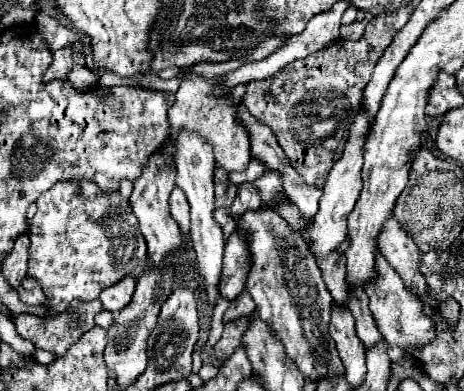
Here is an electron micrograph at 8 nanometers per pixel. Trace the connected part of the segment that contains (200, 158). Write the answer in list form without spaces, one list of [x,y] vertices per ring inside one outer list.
[[[182,133],[178,137],[178,155],[176,155],[176,185],[184,191],[190,203],[190,237],[196,253],[196,271],[202,277],[204,291],[208,295],[208,303],[214,307],[220,297],[220,273],[222,273],[222,255],[224,255],[224,235],[222,227],[214,219],[214,155],[208,141],[204,141],[198,133]]]

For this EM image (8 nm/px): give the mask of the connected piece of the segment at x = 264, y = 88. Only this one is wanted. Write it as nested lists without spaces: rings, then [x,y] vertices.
[[[402,7],[384,15],[372,17],[358,41],[336,39],[328,47],[286,65],[268,79],[250,81],[244,95],[248,111],[266,123],[286,157],[308,185],[324,187],[328,171],[340,159],[350,135],[352,119],[360,111],[362,91],[368,85],[372,67],[384,55],[388,43],[396,37],[396,31],[412,17],[414,7]]]

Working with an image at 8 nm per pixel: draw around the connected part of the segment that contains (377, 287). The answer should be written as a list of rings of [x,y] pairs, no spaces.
[[[380,253],[376,257],[376,271],[378,271],[378,275],[376,275],[374,283],[368,283],[368,287],[364,291],[370,297],[370,311],[376,319],[380,333],[384,335],[386,343],[390,347],[408,349],[408,347],[422,347],[424,343],[430,343],[432,339],[436,339],[436,327],[432,325],[432,319],[422,313],[420,299],[416,299],[416,295],[412,295],[404,287],[400,275],[388,265],[388,261]]]

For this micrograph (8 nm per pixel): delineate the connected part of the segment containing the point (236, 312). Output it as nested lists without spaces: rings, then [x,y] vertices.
[[[244,289],[230,305],[230,309],[226,311],[224,315],[224,321],[232,321],[232,319],[238,319],[242,315],[250,315],[254,311],[254,303],[252,303],[252,297],[248,295],[248,289]]]

